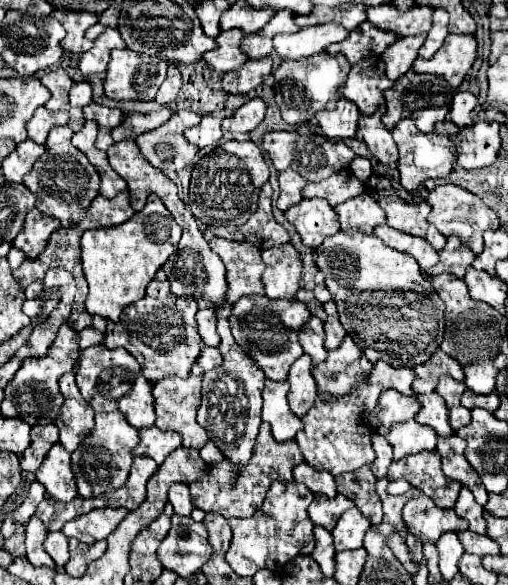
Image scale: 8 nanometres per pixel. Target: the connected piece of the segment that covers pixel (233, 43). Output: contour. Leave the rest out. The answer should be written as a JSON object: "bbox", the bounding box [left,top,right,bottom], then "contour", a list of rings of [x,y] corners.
{"bbox":[204,29,248,73],"contour":[[[230,29],[230,31],[222,31],[218,37],[216,37],[216,43],[218,47],[208,51],[204,55],[204,61],[214,69],[214,71],[220,71],[220,73],[226,73],[226,71],[234,71],[238,67],[244,65],[244,61],[248,59],[242,51],[240,51],[240,41],[242,41],[244,33],[238,31],[238,29]]]}

